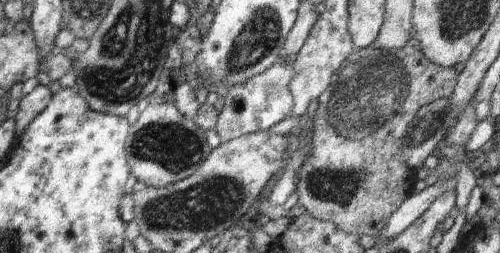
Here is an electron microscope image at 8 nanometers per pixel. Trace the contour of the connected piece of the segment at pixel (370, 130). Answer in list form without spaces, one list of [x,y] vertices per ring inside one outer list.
[[[374,41],[369,47],[355,49],[338,72],[332,76],[328,88],[317,98],[318,108],[311,127],[310,149],[303,165],[296,172],[298,202],[310,216],[332,222],[346,234],[378,236],[384,230],[386,220],[400,208],[400,204],[412,193],[416,171],[408,168],[400,154],[401,140],[420,107],[453,93],[459,74],[454,67],[433,63],[419,51],[416,43],[401,49],[379,49]]]

